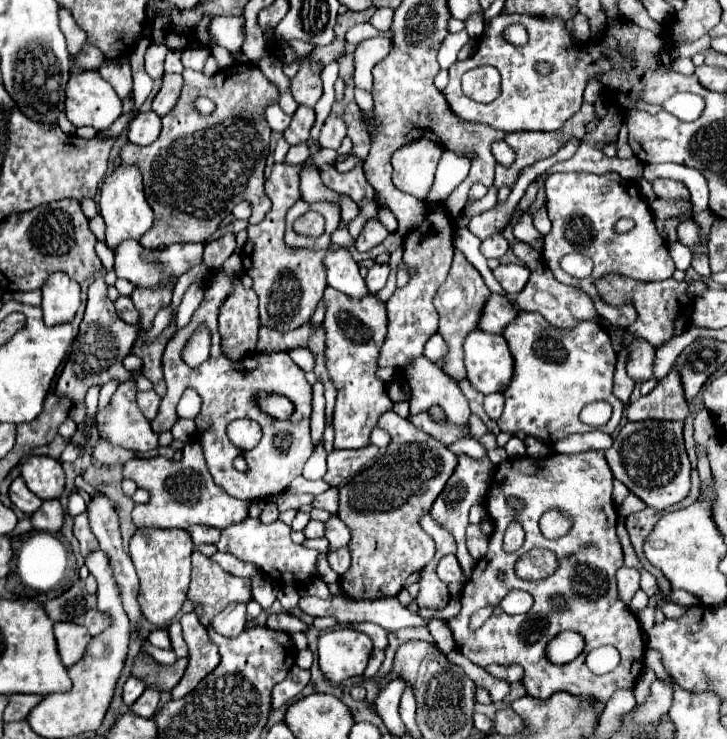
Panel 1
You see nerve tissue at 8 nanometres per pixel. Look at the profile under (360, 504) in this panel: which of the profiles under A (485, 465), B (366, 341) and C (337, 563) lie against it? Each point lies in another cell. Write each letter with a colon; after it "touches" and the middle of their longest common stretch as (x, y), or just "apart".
A: touches (444, 485)
B: touches (382, 415)
C: touches (350, 562)

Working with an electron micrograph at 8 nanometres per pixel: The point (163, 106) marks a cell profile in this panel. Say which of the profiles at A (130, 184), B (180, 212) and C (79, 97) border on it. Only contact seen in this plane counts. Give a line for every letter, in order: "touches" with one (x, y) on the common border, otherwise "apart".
A: apart
B: touches (177, 96)
C: apart

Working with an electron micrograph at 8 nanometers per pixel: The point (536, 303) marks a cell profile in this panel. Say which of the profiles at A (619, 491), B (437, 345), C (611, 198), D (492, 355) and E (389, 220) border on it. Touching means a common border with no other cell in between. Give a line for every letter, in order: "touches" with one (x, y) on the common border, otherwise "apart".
A: apart
B: apart
C: touches (574, 285)
D: apart
E: apart

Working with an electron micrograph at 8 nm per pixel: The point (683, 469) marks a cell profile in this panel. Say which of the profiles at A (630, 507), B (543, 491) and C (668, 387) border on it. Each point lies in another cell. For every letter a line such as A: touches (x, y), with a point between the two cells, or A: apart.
A: touches (639, 499)
B: touches (608, 465)
C: touches (654, 419)

